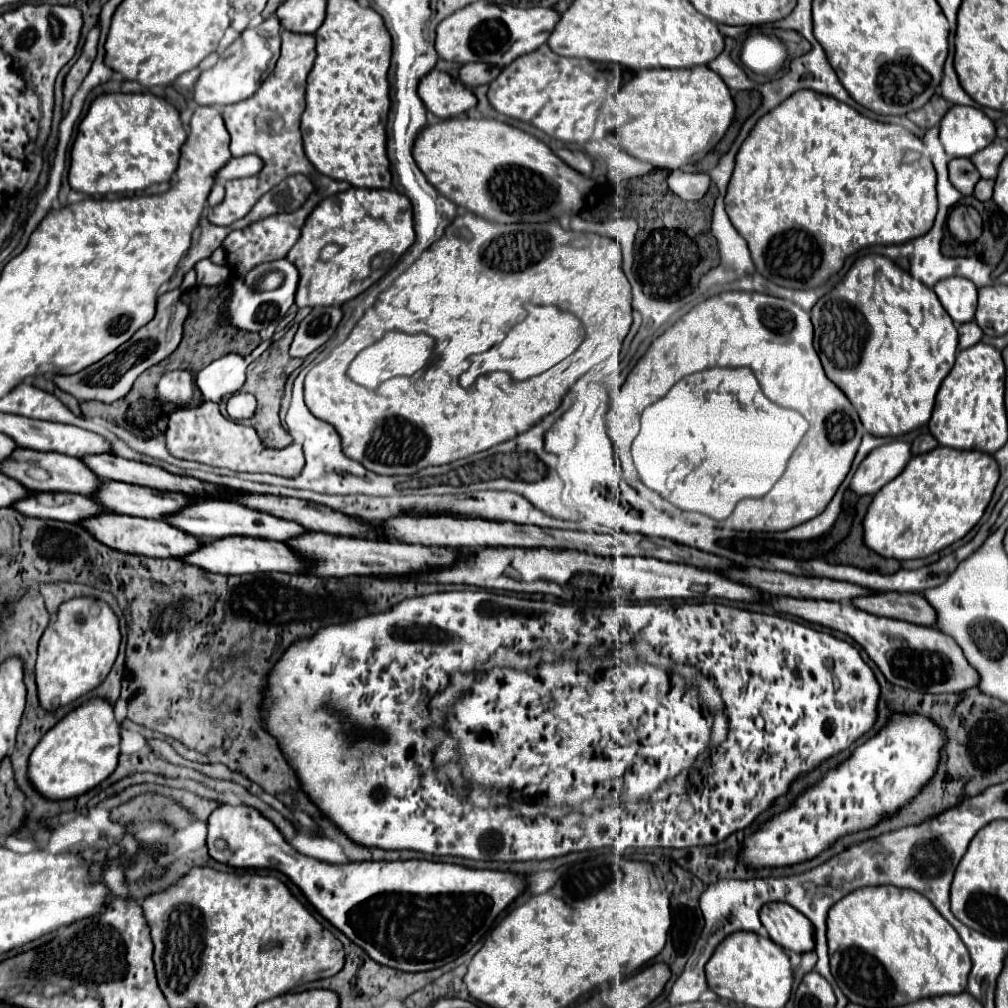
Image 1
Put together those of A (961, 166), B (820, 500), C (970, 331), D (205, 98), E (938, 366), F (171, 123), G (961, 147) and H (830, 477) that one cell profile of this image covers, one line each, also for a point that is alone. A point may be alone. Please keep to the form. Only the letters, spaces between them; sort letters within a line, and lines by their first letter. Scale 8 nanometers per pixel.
A
B H
C
D
E
F
G

